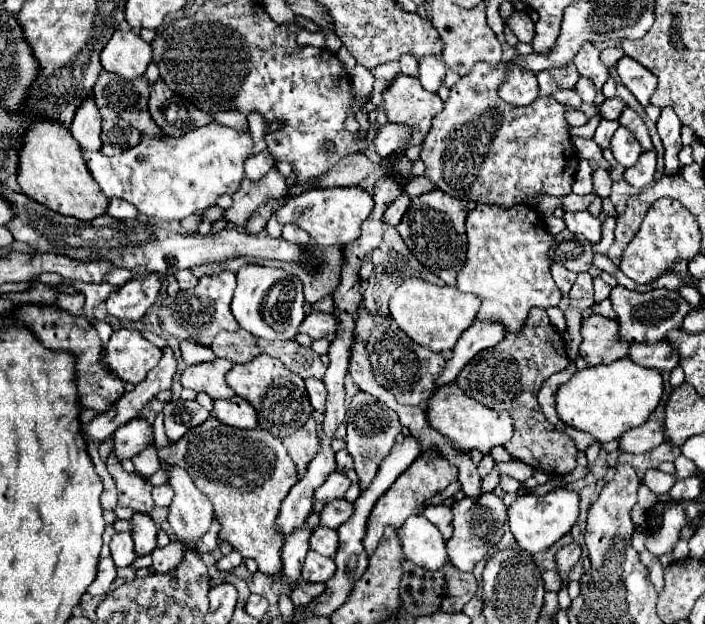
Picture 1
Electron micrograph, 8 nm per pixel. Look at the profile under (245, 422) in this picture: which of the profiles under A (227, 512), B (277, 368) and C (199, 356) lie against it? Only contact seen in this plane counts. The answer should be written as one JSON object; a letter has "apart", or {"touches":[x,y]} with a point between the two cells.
{"A":{"touches":[231,426]},"B":{"touches":[251,407]},"C":"apart"}

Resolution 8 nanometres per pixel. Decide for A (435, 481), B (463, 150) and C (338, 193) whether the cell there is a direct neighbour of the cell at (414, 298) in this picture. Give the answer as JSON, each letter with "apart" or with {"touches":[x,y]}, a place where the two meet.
{"A":"apart","B":"apart","C":"apart"}

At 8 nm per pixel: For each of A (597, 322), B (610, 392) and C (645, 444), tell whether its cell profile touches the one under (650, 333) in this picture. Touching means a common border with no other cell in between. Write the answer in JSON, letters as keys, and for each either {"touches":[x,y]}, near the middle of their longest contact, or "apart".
{"A":{"touches":[620,335]},"B":"apart","C":"apart"}

